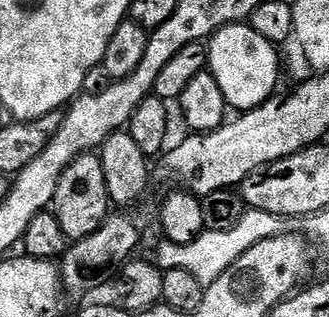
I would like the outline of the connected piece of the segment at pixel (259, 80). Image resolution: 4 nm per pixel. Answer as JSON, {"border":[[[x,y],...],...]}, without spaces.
{"border":[[[249,24],[222,26],[220,30],[211,35],[206,47],[209,73],[217,80],[227,105],[232,111],[256,110],[276,93],[275,85],[279,82],[279,54],[275,51],[278,50],[276,43],[265,40],[265,36],[257,36],[257,32],[253,32],[253,28]]]}

